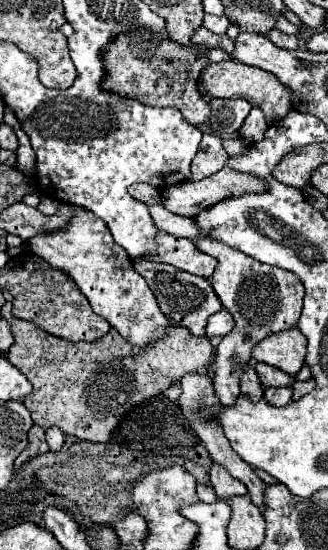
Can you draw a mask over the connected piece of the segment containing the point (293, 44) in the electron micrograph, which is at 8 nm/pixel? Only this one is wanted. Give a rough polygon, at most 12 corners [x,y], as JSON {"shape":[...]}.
{"shape":[[271,29],[267,37],[281,49],[297,49],[297,37]]}

